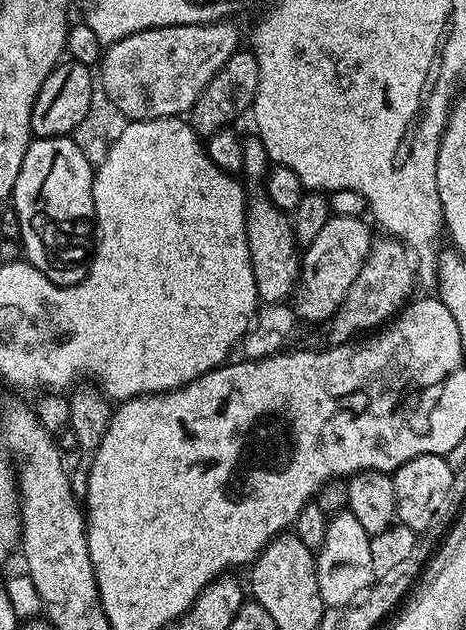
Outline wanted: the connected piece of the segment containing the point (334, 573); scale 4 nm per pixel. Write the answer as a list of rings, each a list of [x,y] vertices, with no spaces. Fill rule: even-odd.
[[[342,510],[329,516],[323,546],[315,552],[319,594],[328,607],[341,608],[350,604],[357,595],[374,583],[370,539],[367,530],[363,530],[361,523],[355,519],[355,514]]]

